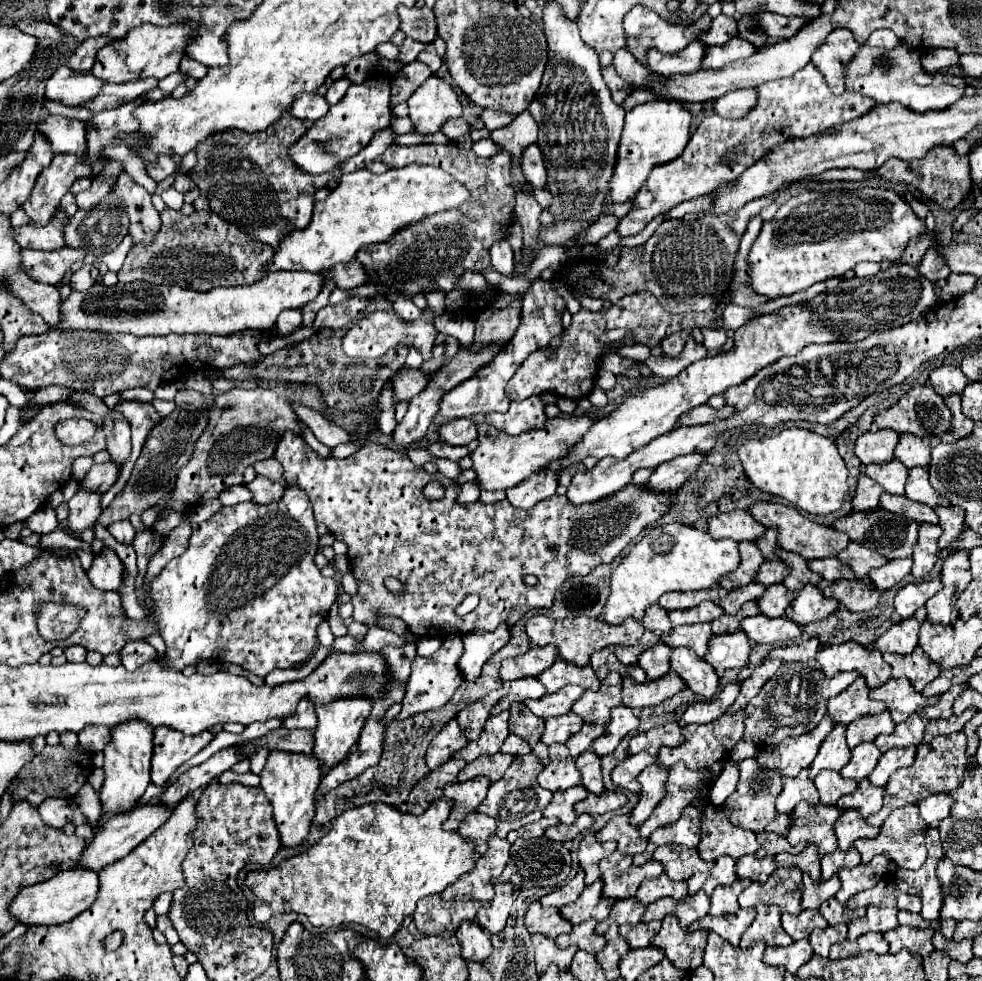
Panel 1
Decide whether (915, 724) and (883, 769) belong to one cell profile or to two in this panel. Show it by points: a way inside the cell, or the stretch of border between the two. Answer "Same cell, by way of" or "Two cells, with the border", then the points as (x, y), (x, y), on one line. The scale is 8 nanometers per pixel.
Two cells, with the border (883, 753), (887, 752), (890, 748), (907, 748), (910, 746), (917, 747)

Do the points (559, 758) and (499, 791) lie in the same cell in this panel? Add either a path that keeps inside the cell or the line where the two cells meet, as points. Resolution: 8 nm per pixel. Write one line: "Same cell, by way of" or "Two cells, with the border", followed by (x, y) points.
Two cells, with the border (545, 767), (542, 770), (542, 772), (540, 772), (537, 781), (542, 788), (551, 790), (553, 793)

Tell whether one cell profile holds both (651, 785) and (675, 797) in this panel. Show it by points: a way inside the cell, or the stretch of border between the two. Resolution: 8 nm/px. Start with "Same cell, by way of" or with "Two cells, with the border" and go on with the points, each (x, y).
Two cells, with the border (640, 825), (650, 817), (658, 802), (662, 800), (665, 783), (669, 774), (668, 770)

